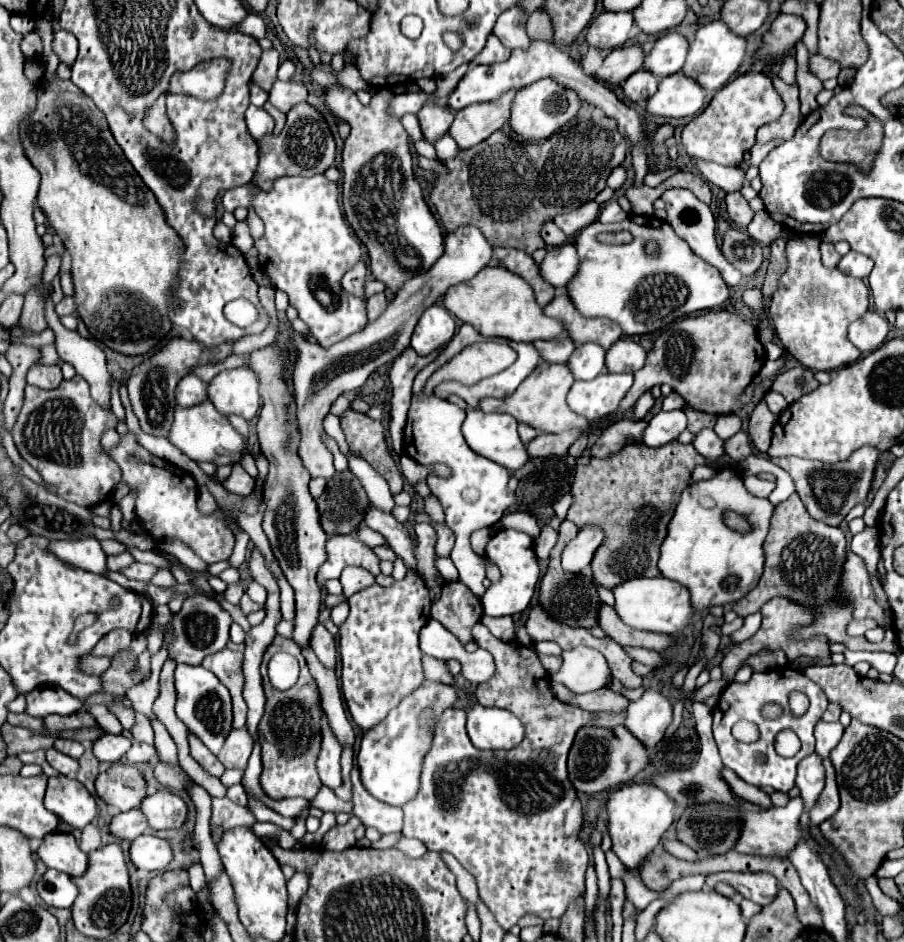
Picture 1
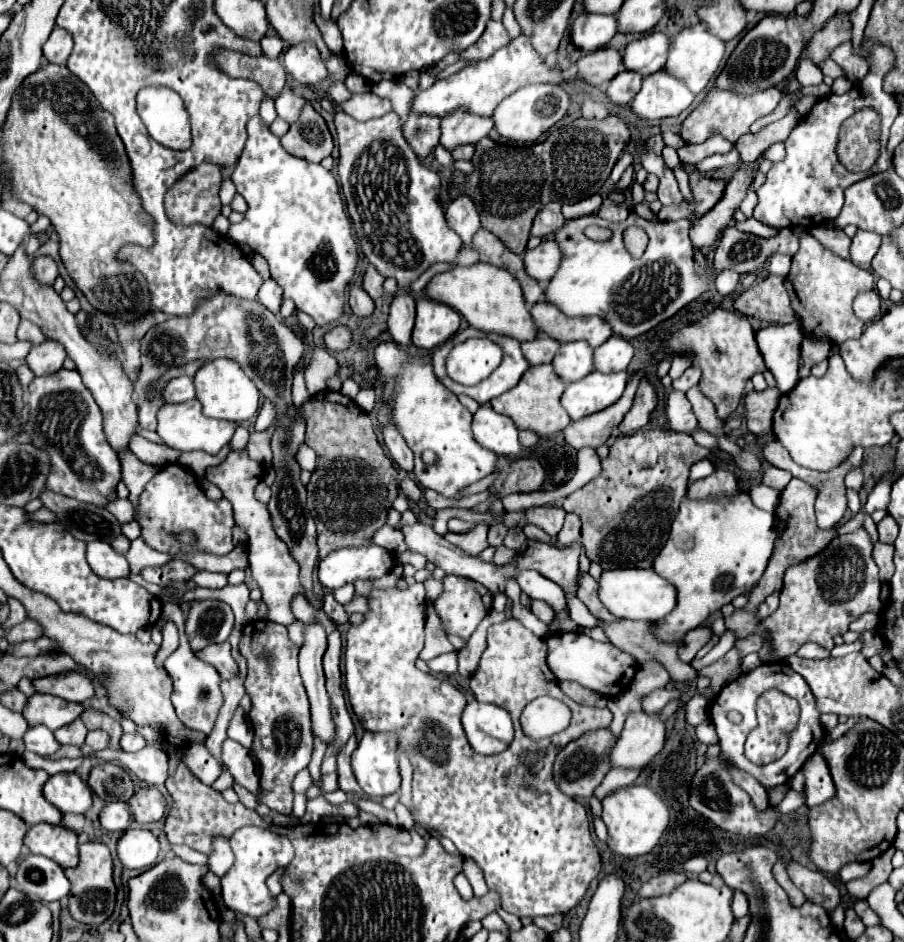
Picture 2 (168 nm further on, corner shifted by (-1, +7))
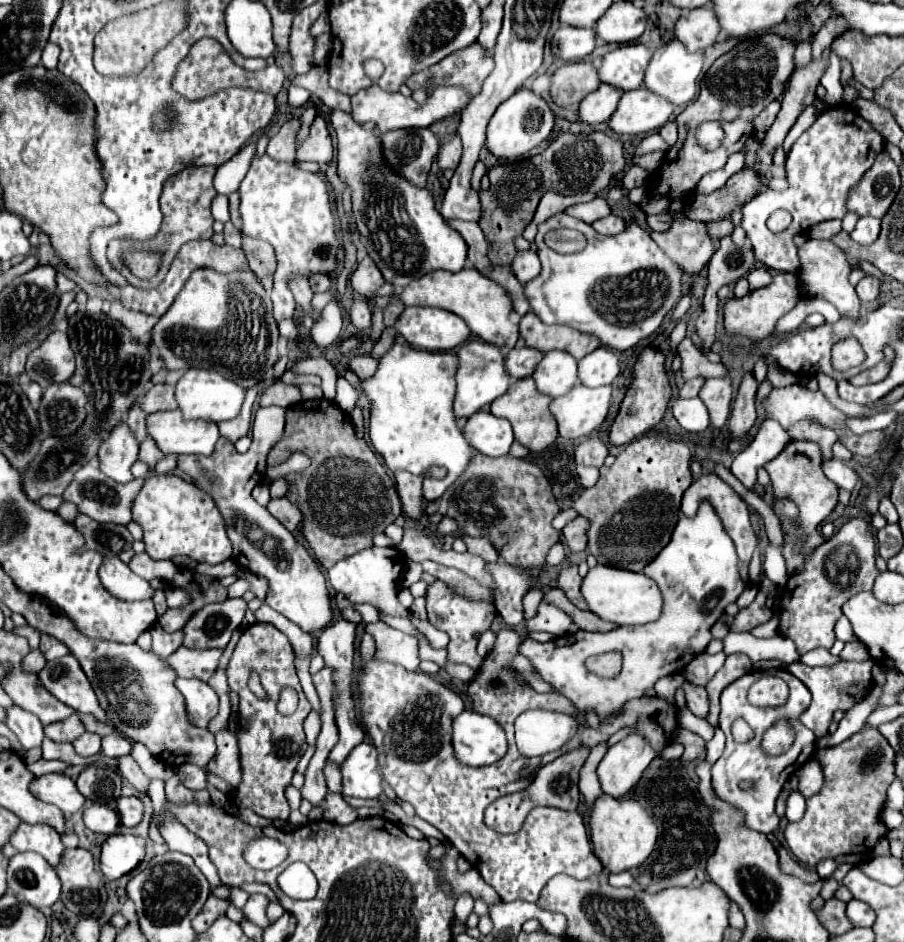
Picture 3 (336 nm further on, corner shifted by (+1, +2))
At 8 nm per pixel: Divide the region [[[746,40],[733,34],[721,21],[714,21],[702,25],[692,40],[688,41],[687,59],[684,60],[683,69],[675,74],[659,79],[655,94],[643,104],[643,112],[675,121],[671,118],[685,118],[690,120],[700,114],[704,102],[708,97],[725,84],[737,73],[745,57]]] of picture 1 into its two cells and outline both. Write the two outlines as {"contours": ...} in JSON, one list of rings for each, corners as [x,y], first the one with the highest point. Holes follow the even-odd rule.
{"contours":[[[[721,21],[702,25],[692,40],[688,41],[687,59],[684,60],[683,75],[694,80],[699,87],[711,95],[731,81],[745,57],[746,40],[733,34]]],[[[679,71],[659,79],[655,94],[646,100],[642,110],[667,121],[675,121],[671,118],[687,121],[702,112],[707,97],[699,84]]]]}

